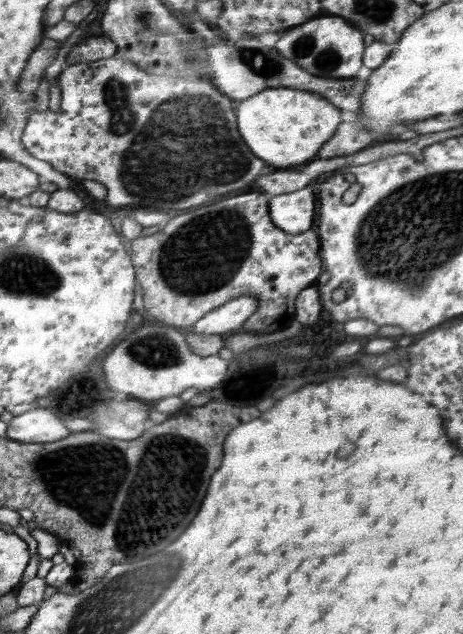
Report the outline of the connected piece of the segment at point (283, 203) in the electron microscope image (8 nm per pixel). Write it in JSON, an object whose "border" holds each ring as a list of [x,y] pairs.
{"border":[[[310,187],[286,193],[269,201],[269,214],[274,225],[292,235],[308,232],[314,223],[316,199]]]}

